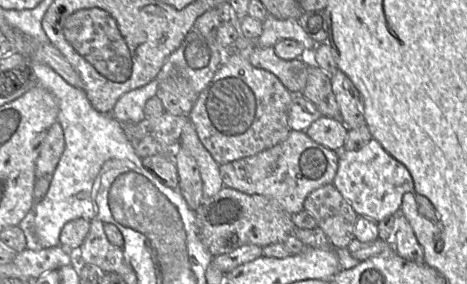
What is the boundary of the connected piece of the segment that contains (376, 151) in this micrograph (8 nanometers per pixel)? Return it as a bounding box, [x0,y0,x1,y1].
[332,138,413,222]

